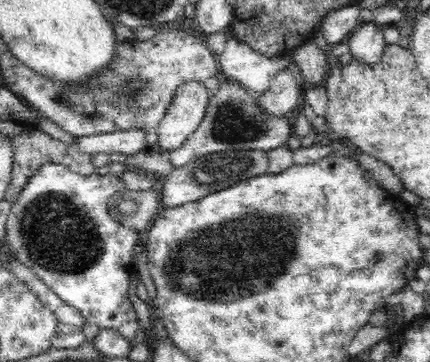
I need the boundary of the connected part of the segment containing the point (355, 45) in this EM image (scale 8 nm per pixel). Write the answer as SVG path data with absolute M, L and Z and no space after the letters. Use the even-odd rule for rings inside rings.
M365 20L364 25L358 27L346 42L349 45L349 52L352 53L353 61L366 65L378 63L387 44L383 27L376 25L371 20Z

